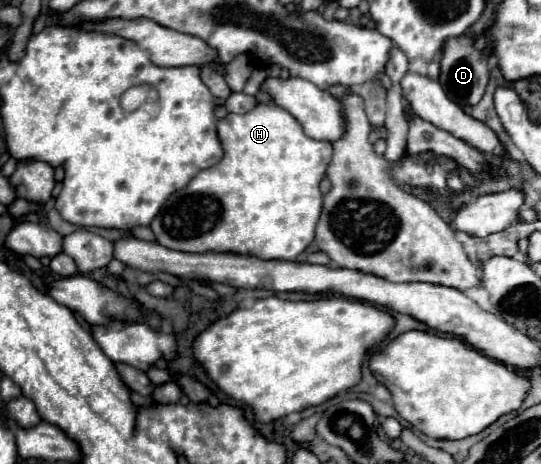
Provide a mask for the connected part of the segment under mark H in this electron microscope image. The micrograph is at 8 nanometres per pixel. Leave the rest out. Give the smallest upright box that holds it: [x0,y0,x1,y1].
[150,104,332,260]

